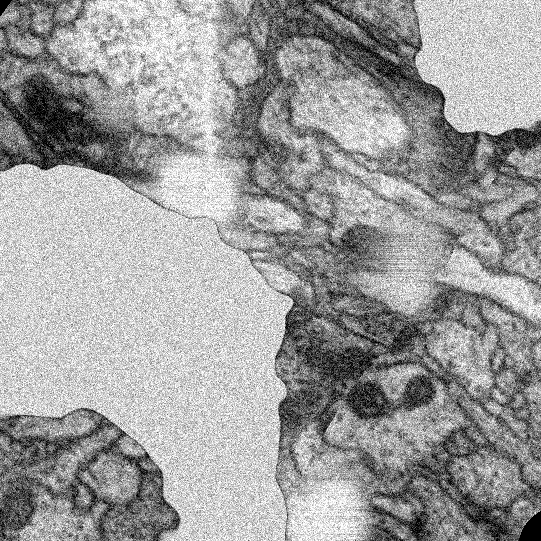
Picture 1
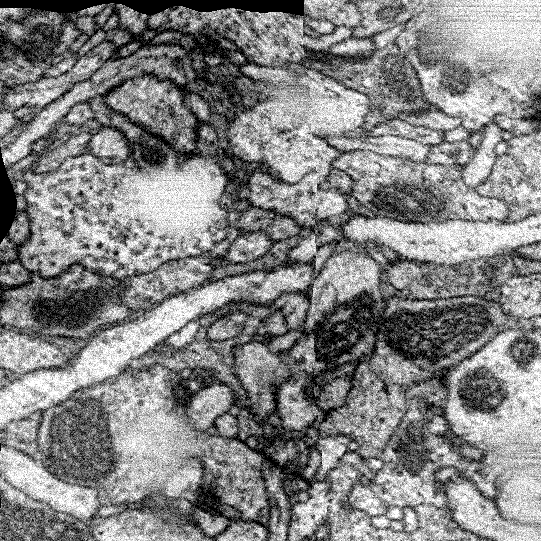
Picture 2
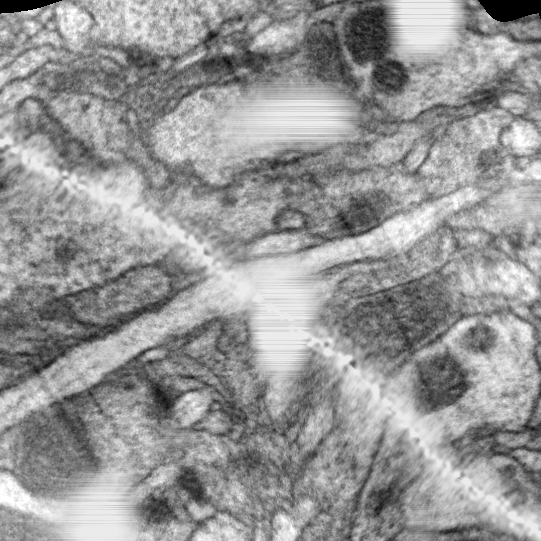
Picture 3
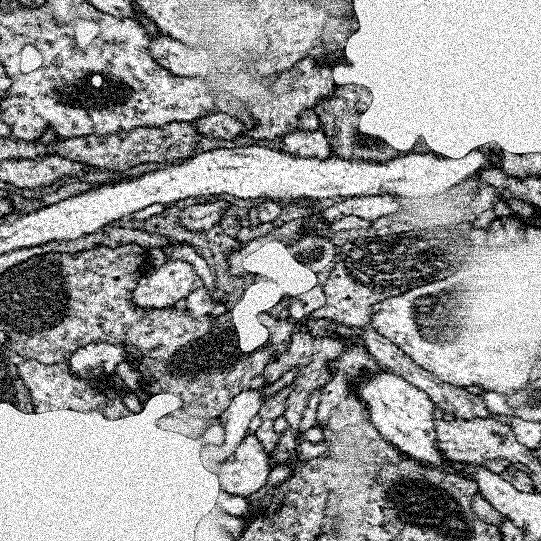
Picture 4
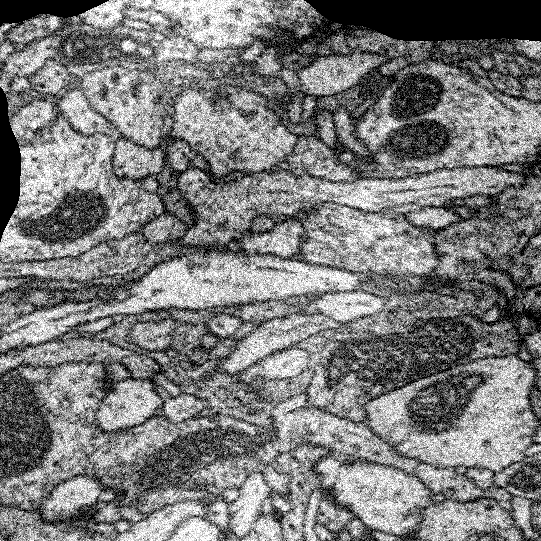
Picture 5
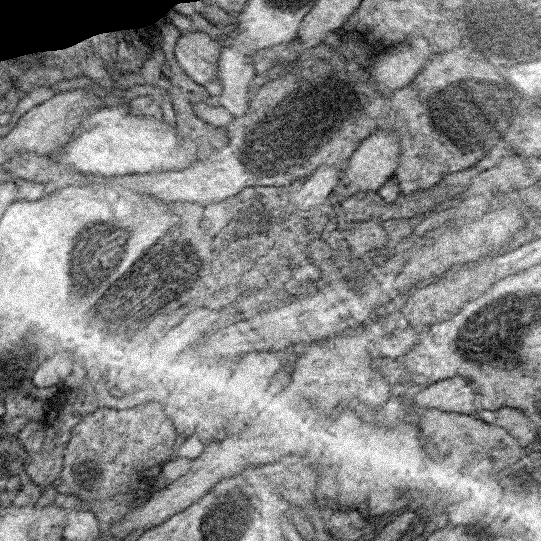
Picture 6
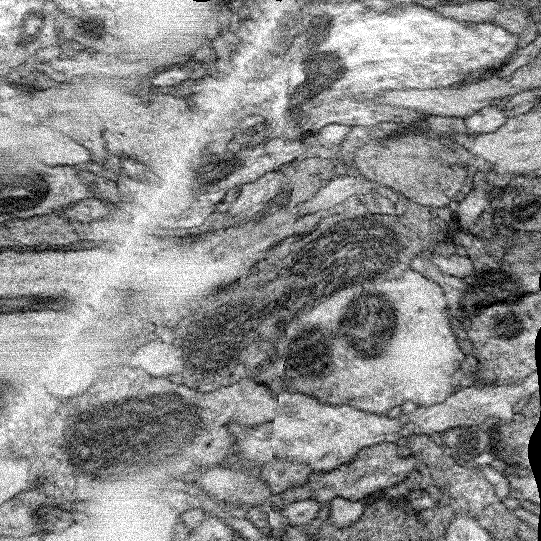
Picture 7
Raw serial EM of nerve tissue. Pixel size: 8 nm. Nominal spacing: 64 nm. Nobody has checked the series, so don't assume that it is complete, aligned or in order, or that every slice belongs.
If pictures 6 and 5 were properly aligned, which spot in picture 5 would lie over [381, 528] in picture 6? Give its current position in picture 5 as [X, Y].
[257, 82]

